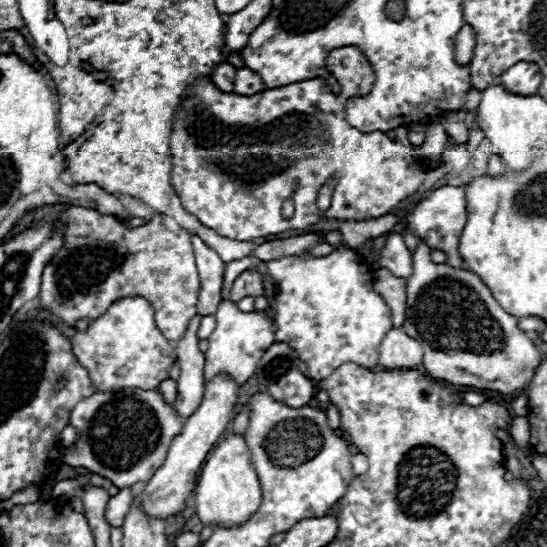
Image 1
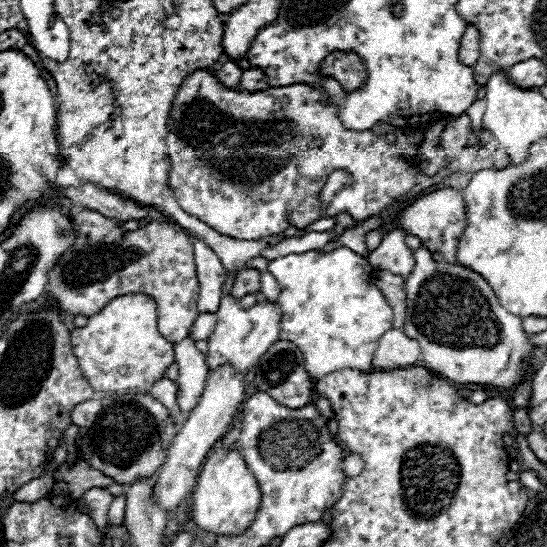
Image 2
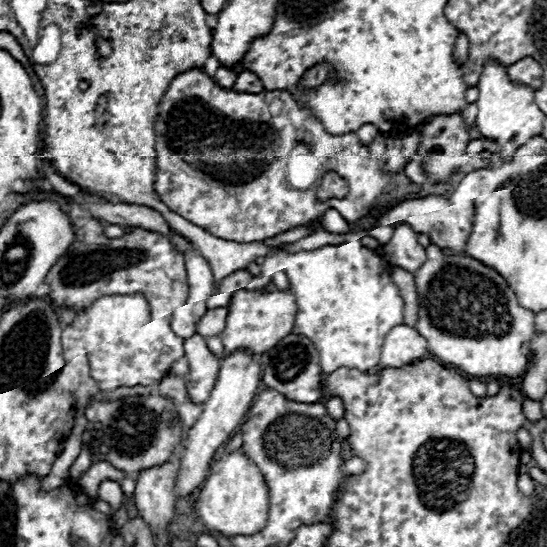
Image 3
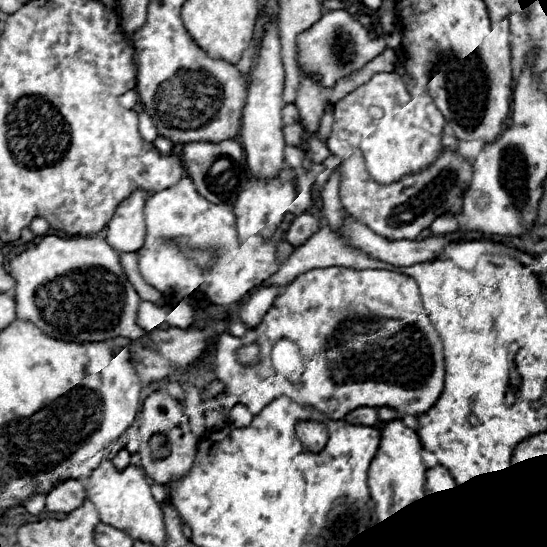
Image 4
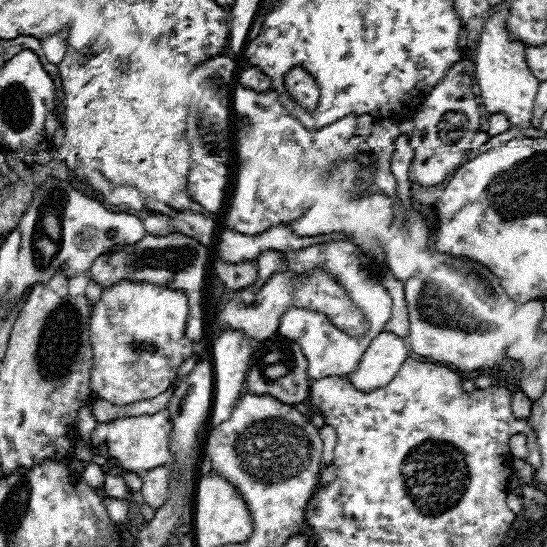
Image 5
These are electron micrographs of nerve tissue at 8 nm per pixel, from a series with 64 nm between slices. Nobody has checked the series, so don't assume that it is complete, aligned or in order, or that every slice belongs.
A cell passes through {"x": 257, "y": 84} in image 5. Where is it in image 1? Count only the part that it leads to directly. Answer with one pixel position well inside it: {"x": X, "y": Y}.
{"x": 248, "y": 83}

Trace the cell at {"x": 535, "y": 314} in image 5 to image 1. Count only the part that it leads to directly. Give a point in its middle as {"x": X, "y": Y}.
{"x": 531, "y": 324}

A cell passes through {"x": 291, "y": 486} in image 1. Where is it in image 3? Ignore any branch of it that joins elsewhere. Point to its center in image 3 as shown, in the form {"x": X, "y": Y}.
{"x": 297, "y": 445}

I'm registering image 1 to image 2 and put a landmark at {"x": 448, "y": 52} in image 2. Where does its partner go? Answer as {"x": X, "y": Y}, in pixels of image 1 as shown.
{"x": 448, "y": 52}

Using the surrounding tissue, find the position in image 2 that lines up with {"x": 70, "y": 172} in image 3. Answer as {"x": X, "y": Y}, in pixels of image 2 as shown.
{"x": 81, "y": 168}

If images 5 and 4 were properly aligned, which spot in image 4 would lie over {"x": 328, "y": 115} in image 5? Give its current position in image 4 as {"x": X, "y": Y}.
{"x": 273, "y": 412}

